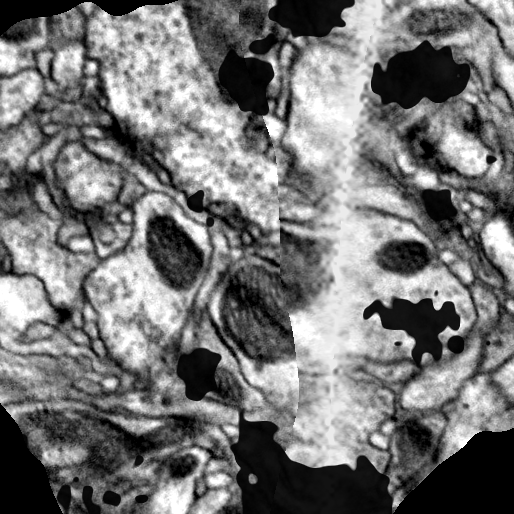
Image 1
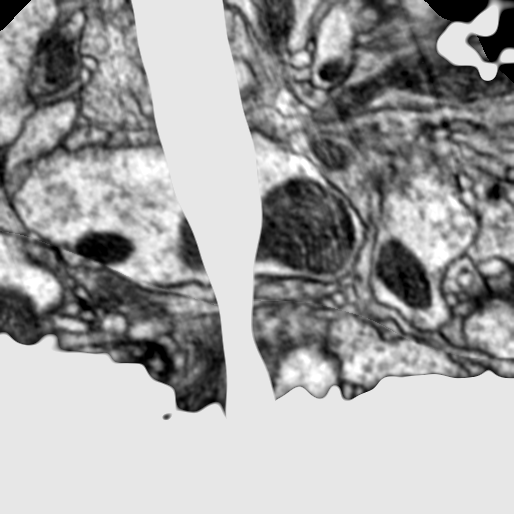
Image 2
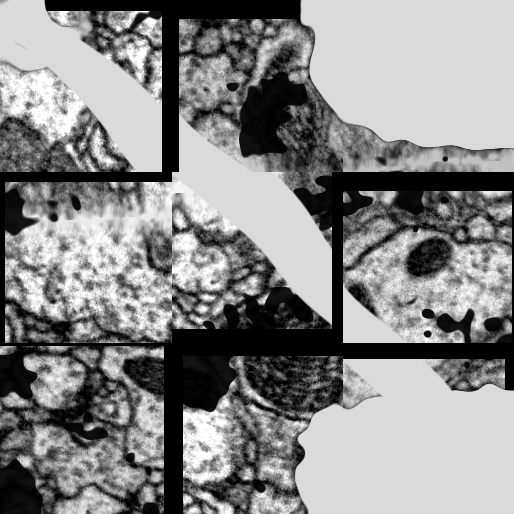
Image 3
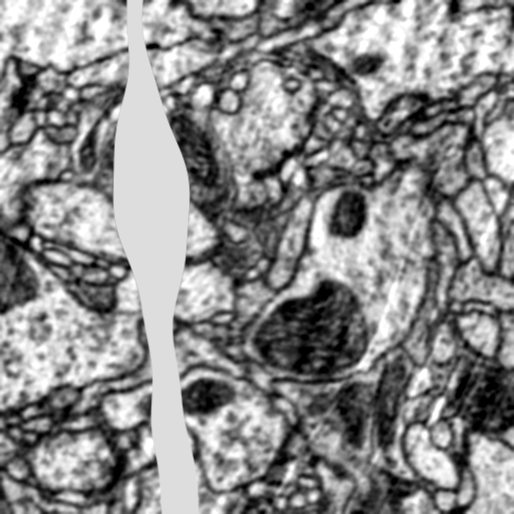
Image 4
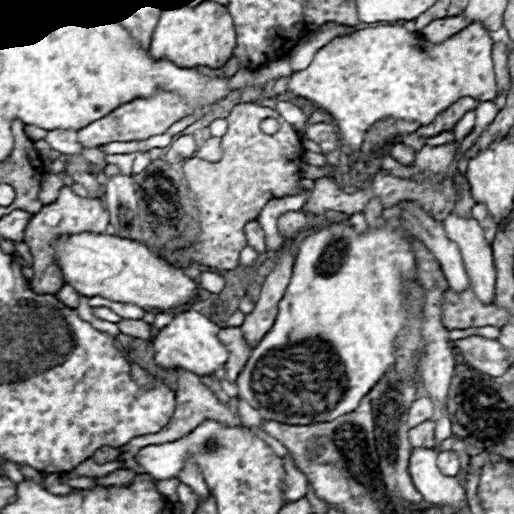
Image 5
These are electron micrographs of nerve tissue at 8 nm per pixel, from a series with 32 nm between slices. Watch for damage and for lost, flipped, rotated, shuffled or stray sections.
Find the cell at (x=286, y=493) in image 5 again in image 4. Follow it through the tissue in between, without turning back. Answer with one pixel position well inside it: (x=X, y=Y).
(x=294, y=447)

